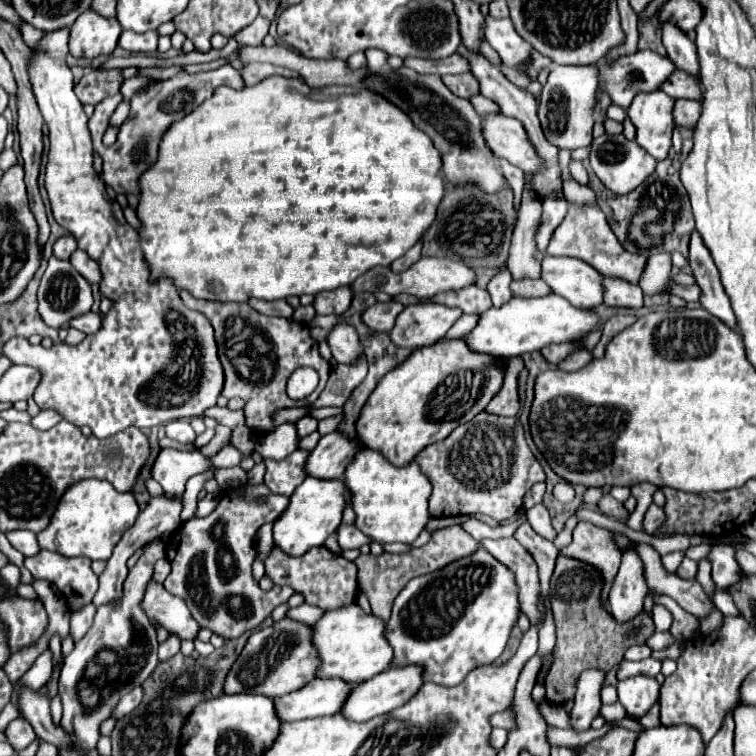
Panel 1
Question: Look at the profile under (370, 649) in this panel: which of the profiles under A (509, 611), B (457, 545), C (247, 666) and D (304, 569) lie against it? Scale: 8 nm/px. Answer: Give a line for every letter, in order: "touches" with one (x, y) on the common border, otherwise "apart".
A: touches (388, 642)
B: touches (378, 617)
C: touches (314, 652)
D: touches (340, 607)

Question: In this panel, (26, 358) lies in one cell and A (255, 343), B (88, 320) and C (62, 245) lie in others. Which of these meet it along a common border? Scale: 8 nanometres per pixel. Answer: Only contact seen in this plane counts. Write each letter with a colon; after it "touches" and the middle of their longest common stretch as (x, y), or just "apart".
A: touches (214, 336)
B: touches (98, 329)
C: touches (74, 238)

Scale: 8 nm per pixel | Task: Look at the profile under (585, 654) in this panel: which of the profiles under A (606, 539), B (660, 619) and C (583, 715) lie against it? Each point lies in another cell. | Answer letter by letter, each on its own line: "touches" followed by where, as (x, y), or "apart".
A: touches (594, 566)
B: touches (653, 623)
C: touches (581, 674)

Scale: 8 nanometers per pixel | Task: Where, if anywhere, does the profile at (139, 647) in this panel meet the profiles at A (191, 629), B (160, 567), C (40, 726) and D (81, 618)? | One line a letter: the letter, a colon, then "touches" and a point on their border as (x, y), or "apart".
A: touches (144, 607)
B: touches (153, 566)
C: touches (70, 735)
D: touches (90, 627)

